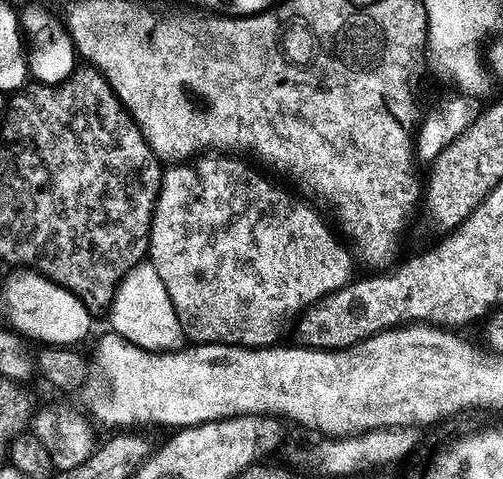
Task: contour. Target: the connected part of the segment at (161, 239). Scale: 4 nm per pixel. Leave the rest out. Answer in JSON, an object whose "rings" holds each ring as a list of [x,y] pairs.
{"rings":[[[201,157],[188,165],[170,166],[164,172],[161,196],[157,198],[157,211],[153,214],[153,230],[149,233],[148,258],[153,264],[158,280],[161,280],[166,287],[171,305],[174,306],[186,336],[194,344],[225,343],[227,346],[274,348],[282,342],[281,334],[284,333],[289,318],[296,311],[308,312],[310,307],[320,303],[328,295],[342,291],[344,287],[354,282],[353,263],[355,264],[355,261],[350,250],[347,247],[346,249],[341,247],[342,240],[336,234],[333,236],[329,232],[328,227],[320,219],[322,216],[308,202],[302,201],[296,194],[288,195],[283,188],[276,187],[272,183],[274,182],[272,178],[264,179],[256,171],[258,170],[256,166],[248,167],[240,161],[245,162],[237,157]]]}

